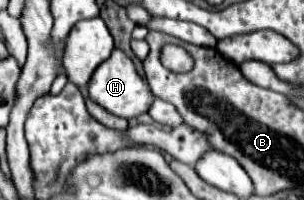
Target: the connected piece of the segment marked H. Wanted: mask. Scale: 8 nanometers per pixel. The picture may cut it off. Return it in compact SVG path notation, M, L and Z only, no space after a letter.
M113 50L111 58L107 58L103 64L97 66L97 70L93 72L93 76L89 80L89 98L93 102L97 102L101 108L105 108L107 112L127 118L127 120L147 112L151 102L155 100L151 90L145 86L143 78L137 74L131 58L125 56L121 50Z

